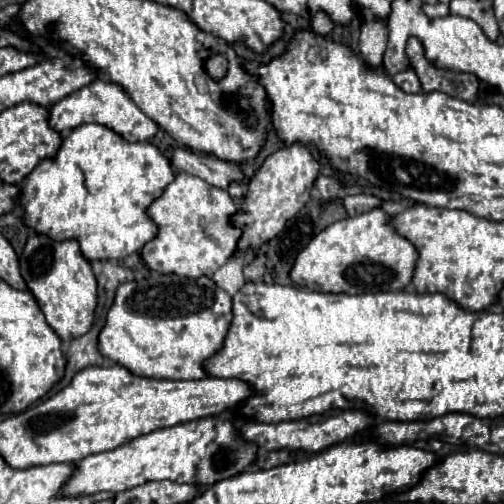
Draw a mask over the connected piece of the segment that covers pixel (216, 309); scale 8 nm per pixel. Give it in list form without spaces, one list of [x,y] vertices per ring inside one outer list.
[[[149,274],[141,282],[125,282],[115,290],[113,306],[107,312],[107,320],[103,330],[99,332],[99,352],[127,368],[135,376],[145,378],[167,378],[167,380],[199,380],[205,378],[203,362],[213,356],[229,330],[231,298],[225,290],[215,286],[215,282],[207,276],[197,280],[181,278],[175,274]]]

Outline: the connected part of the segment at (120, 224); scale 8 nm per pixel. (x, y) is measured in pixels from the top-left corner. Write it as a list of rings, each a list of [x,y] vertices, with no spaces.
[[[81,124],[81,126],[73,128],[69,136],[63,138],[63,142],[61,142],[61,146],[57,150],[57,156],[55,158],[41,160],[35,166],[35,170],[19,186],[19,206],[23,208],[23,224],[27,228],[35,230],[37,234],[45,234],[45,236],[49,236],[51,240],[57,240],[57,242],[61,242],[61,240],[75,240],[79,244],[79,250],[81,250],[83,258],[89,260],[89,262],[93,262],[93,260],[109,260],[109,262],[115,262],[115,260],[119,260],[119,258],[123,258],[127,254],[139,252],[141,250],[141,244],[147,244],[149,240],[153,240],[153,232],[157,232],[157,228],[153,228],[153,222],[145,216],[145,208],[157,196],[161,196],[161,192],[173,180],[173,176],[175,176],[175,172],[173,172],[173,168],[169,164],[169,158],[163,156],[153,144],[149,144],[149,142],[133,142],[133,144],[129,144],[127,140],[121,140],[121,136],[117,136],[115,132],[109,132],[109,128],[105,128],[101,124]]]

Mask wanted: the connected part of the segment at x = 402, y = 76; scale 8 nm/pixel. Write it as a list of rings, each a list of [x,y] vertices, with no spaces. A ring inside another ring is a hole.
[[[413,68],[395,74],[395,76],[393,76],[393,82],[395,82],[403,92],[421,92],[421,84],[419,84],[419,78],[417,78],[417,74],[415,74]]]

